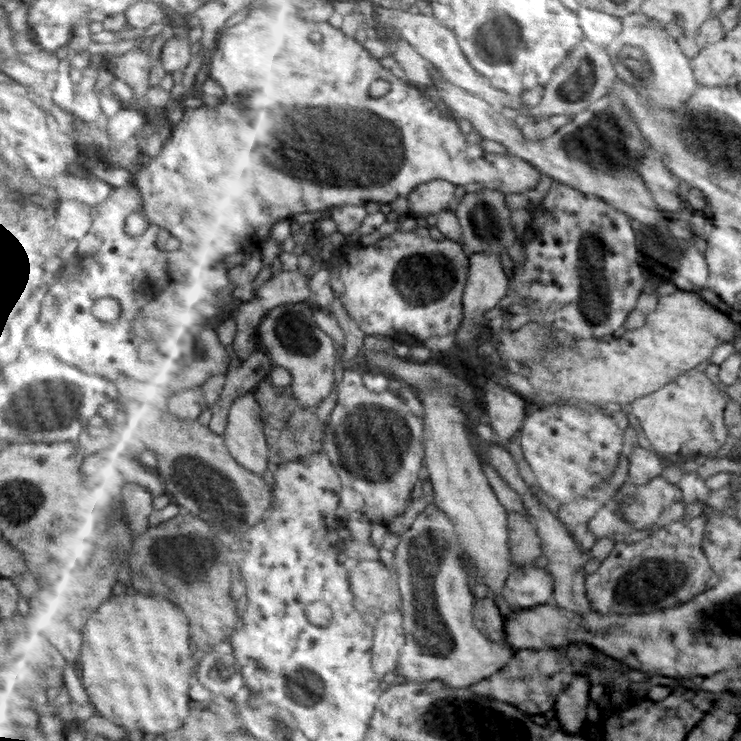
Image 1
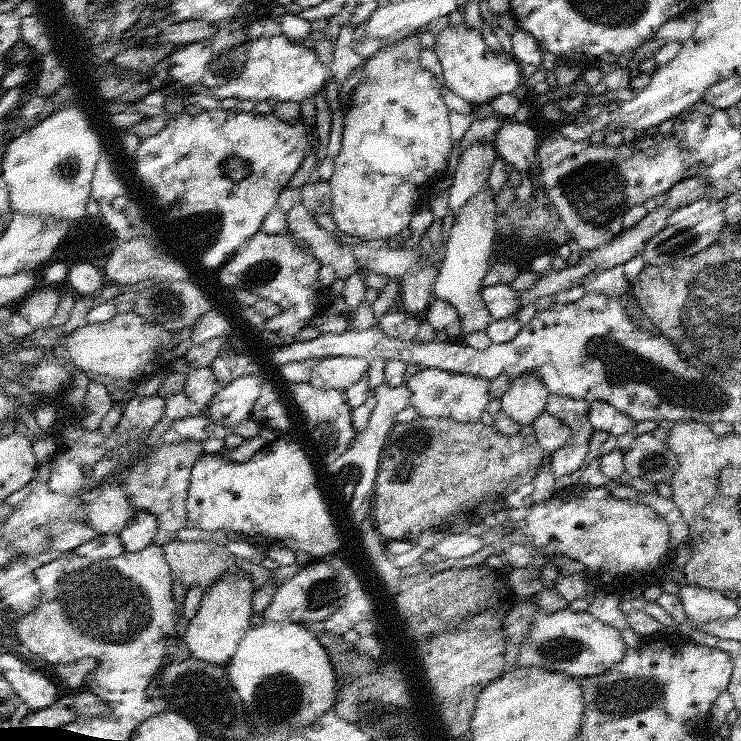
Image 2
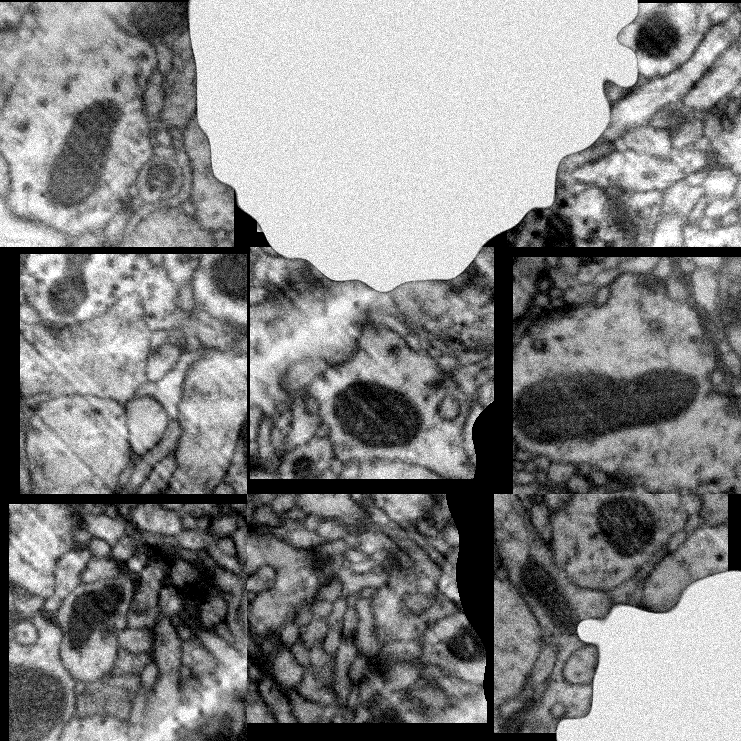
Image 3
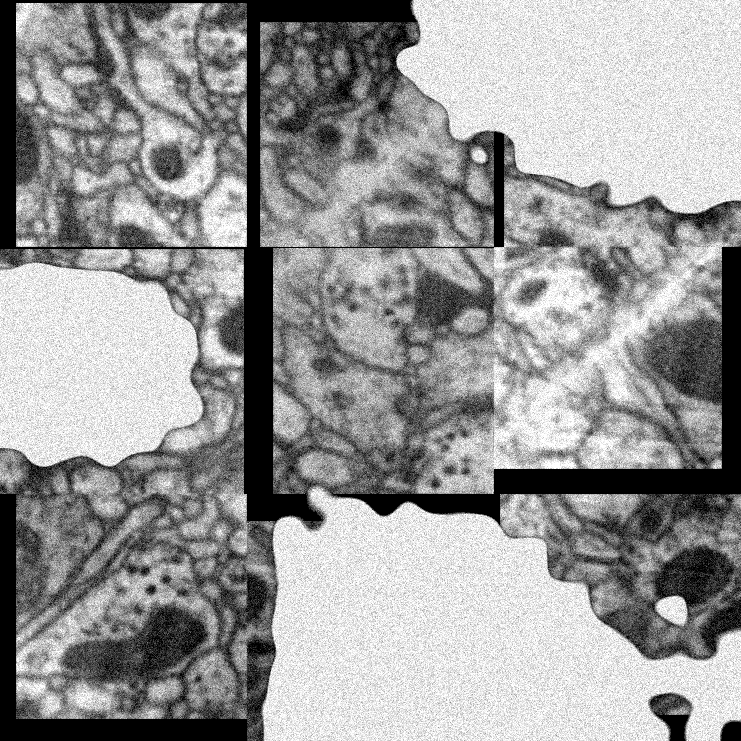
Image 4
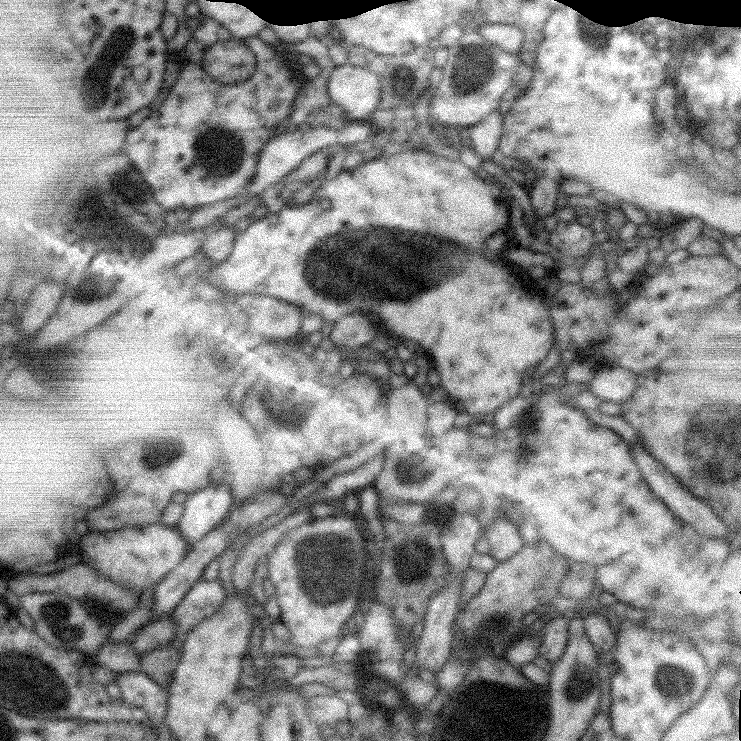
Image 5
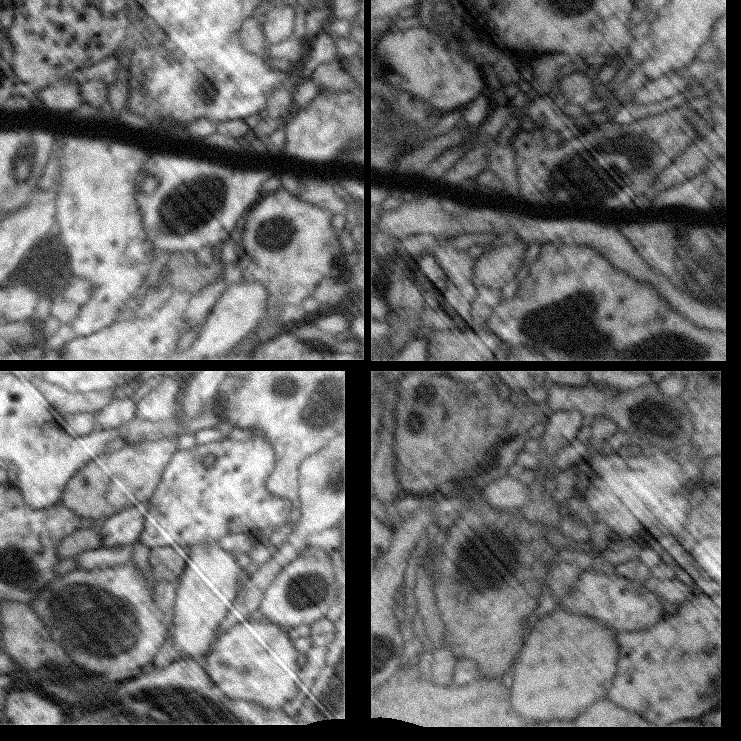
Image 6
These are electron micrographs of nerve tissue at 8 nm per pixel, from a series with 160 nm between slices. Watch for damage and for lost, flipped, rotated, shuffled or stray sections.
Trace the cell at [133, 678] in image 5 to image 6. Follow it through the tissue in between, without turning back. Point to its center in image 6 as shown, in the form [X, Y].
[102, 557]

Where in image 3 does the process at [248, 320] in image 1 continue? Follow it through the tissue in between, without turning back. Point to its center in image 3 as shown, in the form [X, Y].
[167, 650]

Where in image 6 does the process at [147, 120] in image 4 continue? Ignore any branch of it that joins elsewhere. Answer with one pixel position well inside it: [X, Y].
[303, 593]

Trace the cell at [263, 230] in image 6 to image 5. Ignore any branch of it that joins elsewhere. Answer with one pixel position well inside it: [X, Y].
[305, 418]

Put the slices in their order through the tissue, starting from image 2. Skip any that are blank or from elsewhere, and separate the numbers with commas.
2, 6, 4, 5, 1, 3

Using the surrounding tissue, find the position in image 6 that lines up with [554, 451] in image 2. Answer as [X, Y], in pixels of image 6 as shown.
[556, 405]

